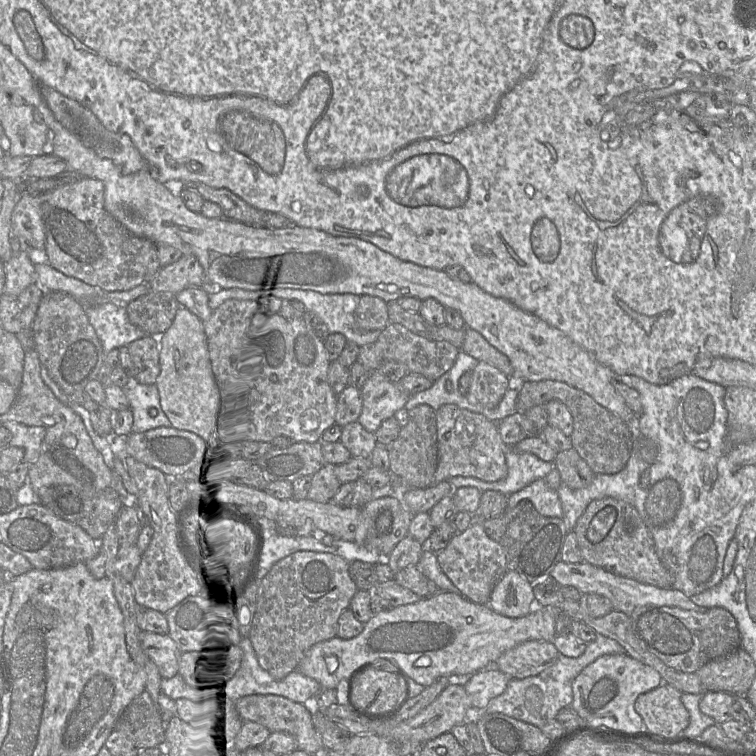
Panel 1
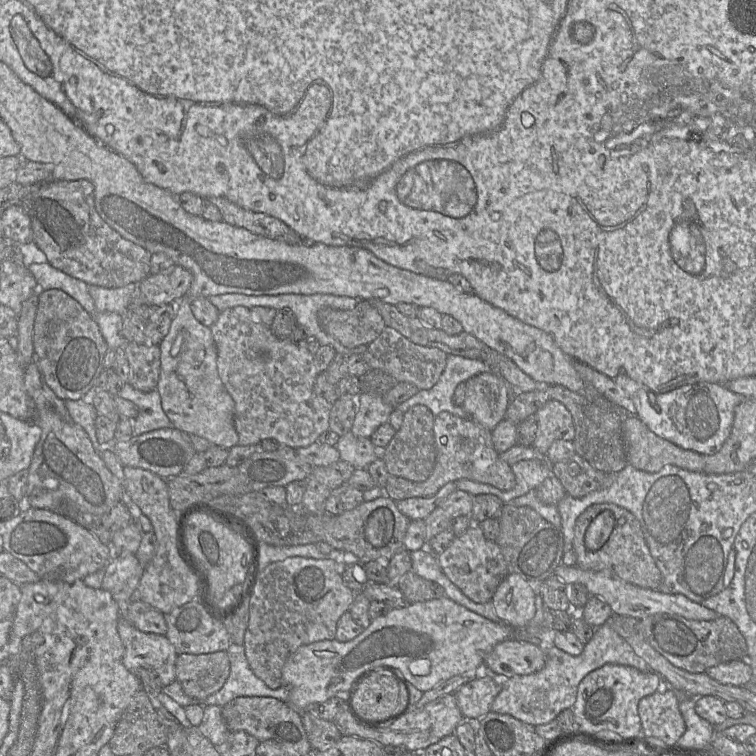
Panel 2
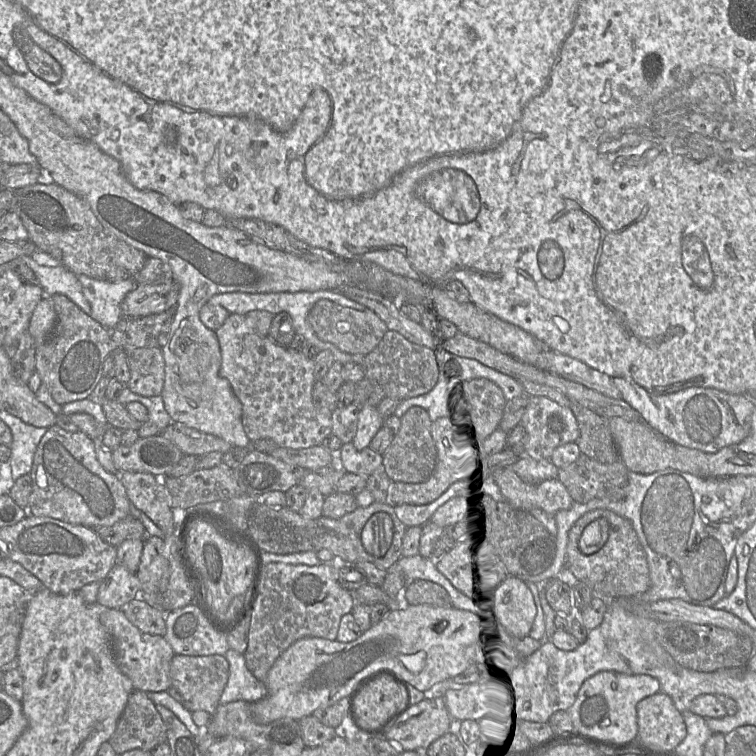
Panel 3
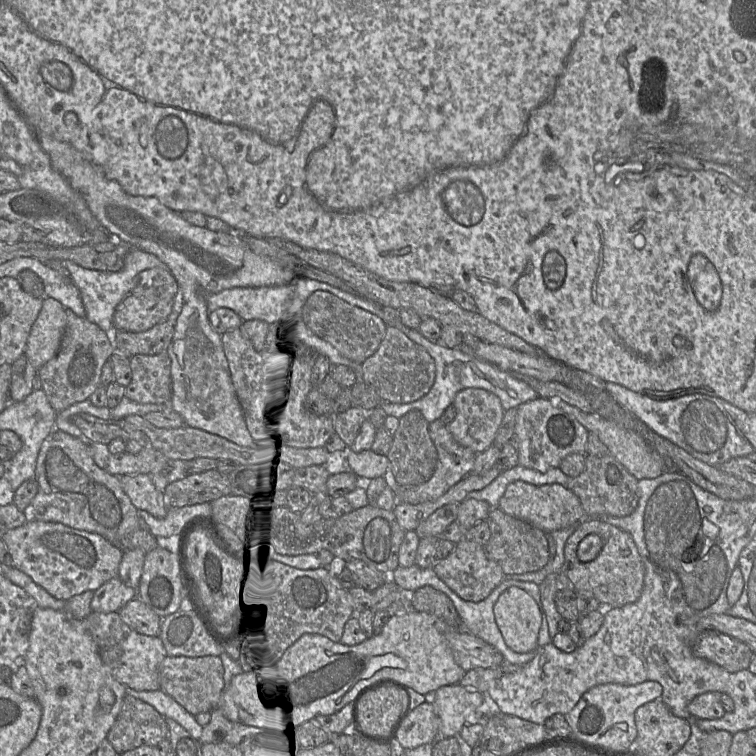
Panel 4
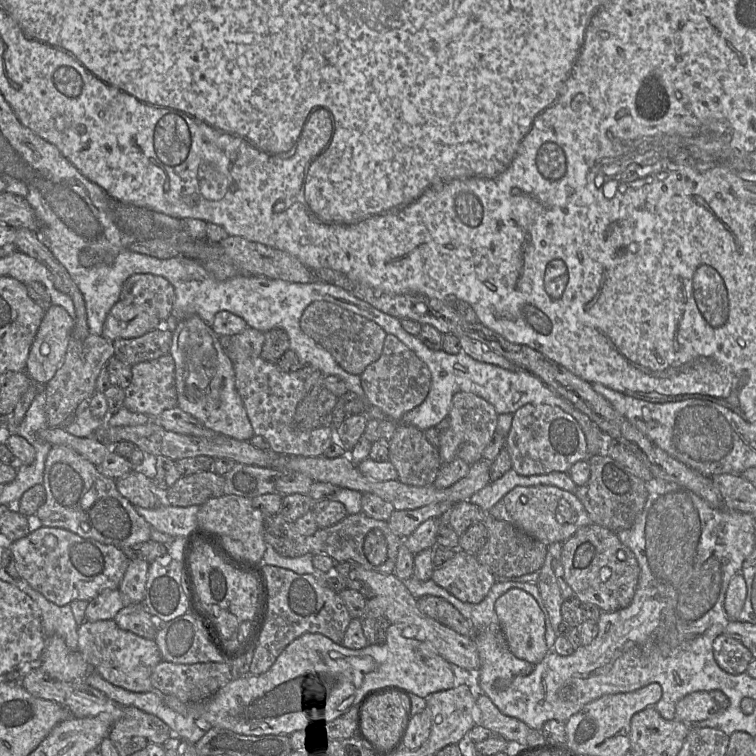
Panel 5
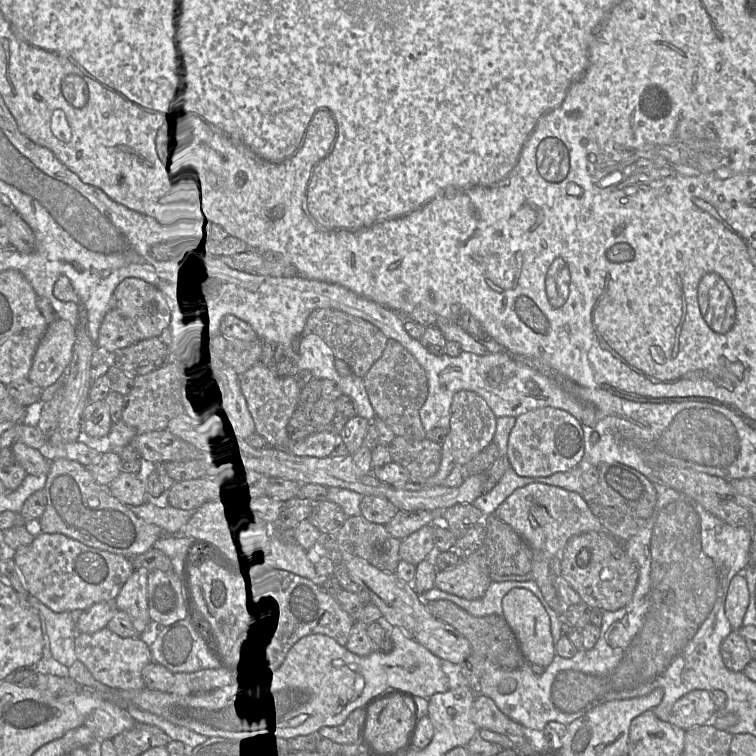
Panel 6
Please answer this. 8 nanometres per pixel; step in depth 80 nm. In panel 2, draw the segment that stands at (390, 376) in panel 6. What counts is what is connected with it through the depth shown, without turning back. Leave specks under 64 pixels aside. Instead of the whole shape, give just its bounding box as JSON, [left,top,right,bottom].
[362,327,448,390]

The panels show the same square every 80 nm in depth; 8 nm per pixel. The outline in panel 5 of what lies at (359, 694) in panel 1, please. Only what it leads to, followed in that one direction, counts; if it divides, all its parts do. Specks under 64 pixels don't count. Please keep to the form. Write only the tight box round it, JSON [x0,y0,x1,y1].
[362,692,411,750]

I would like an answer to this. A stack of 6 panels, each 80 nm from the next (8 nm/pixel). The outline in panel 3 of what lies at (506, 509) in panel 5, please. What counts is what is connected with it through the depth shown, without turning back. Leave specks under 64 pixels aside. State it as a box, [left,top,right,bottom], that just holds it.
[491,469,574,515]

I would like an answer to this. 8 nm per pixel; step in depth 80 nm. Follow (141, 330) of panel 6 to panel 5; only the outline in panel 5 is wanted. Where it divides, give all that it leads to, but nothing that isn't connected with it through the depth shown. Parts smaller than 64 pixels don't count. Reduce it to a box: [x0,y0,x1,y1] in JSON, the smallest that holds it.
[119,274,175,323]

